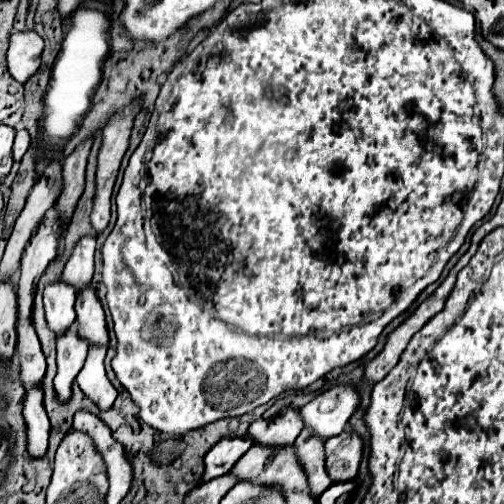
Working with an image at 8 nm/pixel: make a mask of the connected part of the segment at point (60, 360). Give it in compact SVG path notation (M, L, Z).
M75 325L71 331L57 339L57 375L55 375L55 393L61 403L67 403L73 395L73 381L81 371L87 357L89 343L77 339Z

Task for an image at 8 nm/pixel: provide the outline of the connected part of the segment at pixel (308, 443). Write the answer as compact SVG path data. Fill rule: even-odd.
M303 429L297 437L297 461L307 477L307 491L311 497L321 495L331 483L325 475L325 455L321 455L323 441L317 439L309 429Z

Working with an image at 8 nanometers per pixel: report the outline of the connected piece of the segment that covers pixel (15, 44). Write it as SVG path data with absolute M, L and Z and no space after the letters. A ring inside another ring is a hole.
M17 31L9 33L9 49L7 49L7 65L13 79L25 83L41 65L43 39L35 31Z

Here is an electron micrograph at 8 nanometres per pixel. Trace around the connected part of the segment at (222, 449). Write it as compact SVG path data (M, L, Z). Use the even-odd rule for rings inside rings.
M237 437L237 439L223 439L217 443L207 455L205 455L205 473L201 477L201 483L207 483L209 479L225 475L233 463L251 447L253 443L249 439Z

